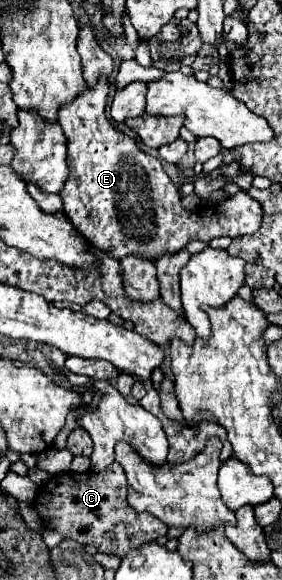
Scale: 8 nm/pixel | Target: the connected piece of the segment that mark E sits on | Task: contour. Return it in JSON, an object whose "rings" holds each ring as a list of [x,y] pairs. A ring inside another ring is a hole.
{"rings":[[[99,79],[93,89],[83,91],[71,103],[65,103],[59,113],[57,121],[67,137],[67,163],[69,163],[69,179],[59,193],[63,199],[63,209],[67,219],[71,219],[73,227],[97,249],[105,251],[113,259],[123,259],[127,255],[139,255],[151,261],[157,261],[163,255],[173,255],[187,247],[189,241],[205,241],[209,243],[213,237],[241,237],[251,235],[259,229],[263,219],[261,203],[255,201],[247,191],[237,191],[235,195],[227,197],[217,205],[205,205],[195,211],[187,211],[181,205],[179,189],[173,185],[165,169],[161,167],[159,159],[143,153],[135,139],[117,131],[109,119],[105,117],[109,83],[107,79]]]}

